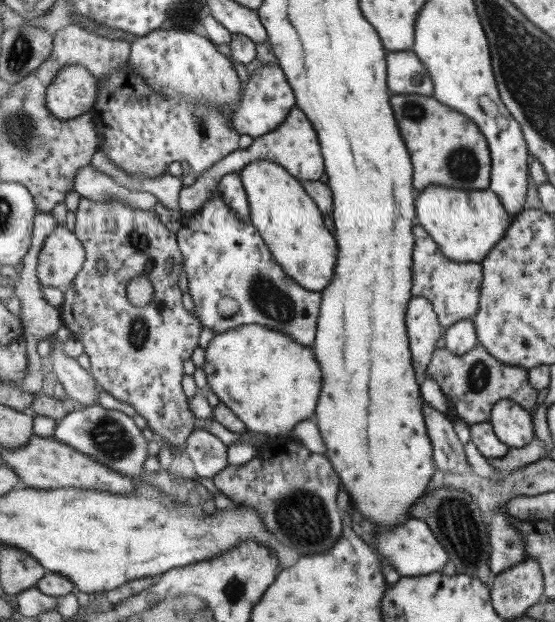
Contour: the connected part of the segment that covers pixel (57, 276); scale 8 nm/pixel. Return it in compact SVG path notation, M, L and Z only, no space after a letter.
M58 225L39 253L39 282L46 287L60 287L66 292L86 260L87 251L82 240L67 226Z

